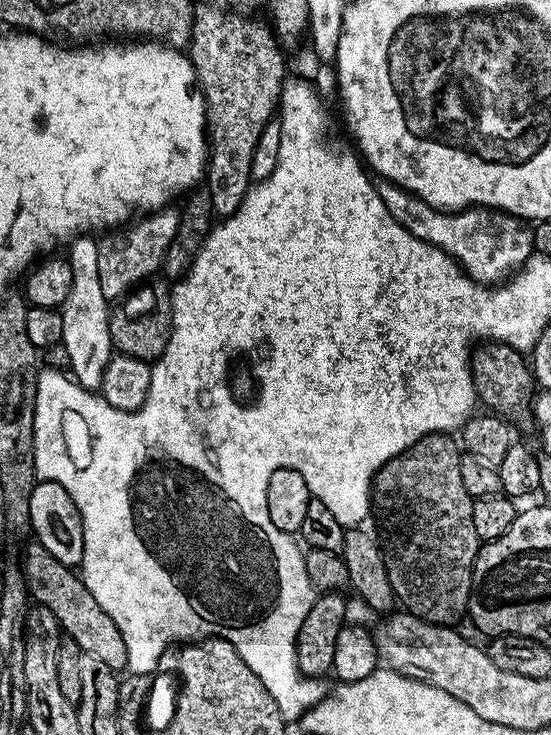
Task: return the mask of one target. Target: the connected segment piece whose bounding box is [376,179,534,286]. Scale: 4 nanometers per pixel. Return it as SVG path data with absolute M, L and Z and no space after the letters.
M381 179L376 189L382 202L386 202L386 210L402 227L410 230L410 234L418 239L441 248L456 261L464 275L477 284L495 286L507 281L510 274L523 268L534 255L533 229L519 216L479 206L463 210L431 208L426 201L419 200L405 188L399 188L386 179Z

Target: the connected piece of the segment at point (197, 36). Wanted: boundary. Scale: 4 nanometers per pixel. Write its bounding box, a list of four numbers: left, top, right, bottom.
[190,4,286,218]

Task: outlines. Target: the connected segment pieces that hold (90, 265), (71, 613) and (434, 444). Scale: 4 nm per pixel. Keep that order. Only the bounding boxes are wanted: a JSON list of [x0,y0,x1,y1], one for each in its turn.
[[62,234,114,390],[22,542,127,670],[374,434,482,626]]

